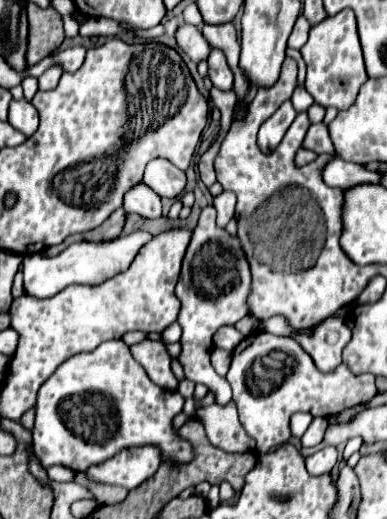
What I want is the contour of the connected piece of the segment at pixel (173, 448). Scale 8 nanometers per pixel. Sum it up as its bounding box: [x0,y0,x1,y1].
[31,340,193,472]

